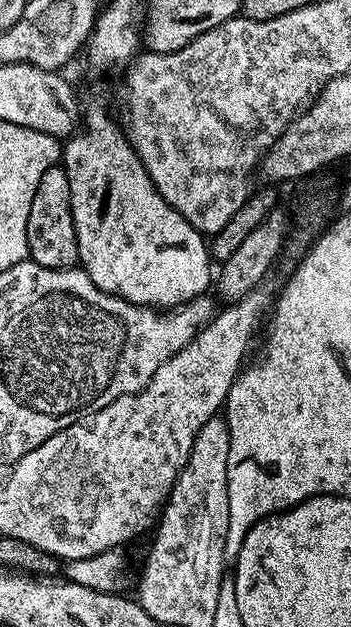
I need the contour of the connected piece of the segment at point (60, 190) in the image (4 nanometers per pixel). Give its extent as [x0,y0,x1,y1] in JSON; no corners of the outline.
[27,165,79,271]

